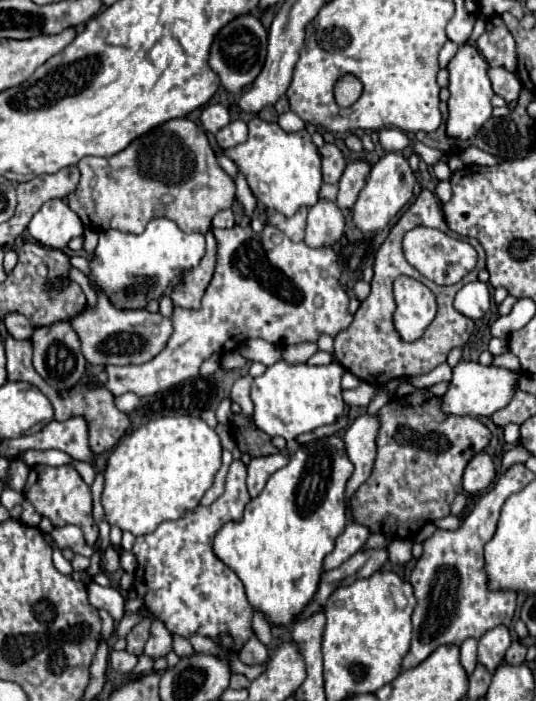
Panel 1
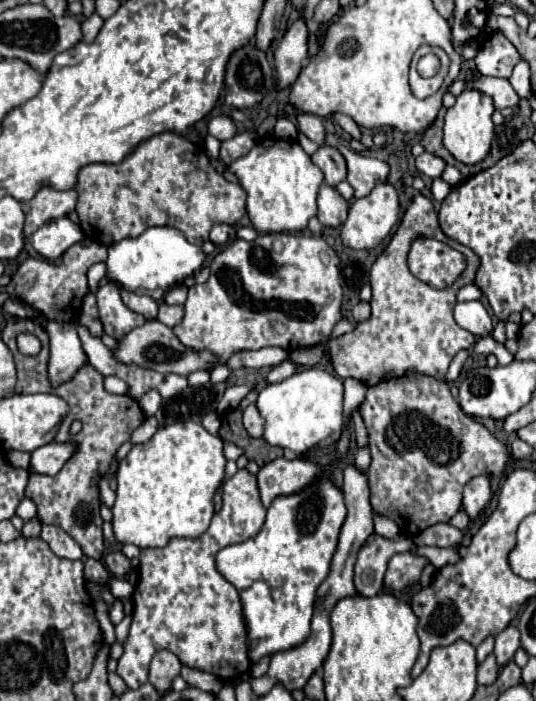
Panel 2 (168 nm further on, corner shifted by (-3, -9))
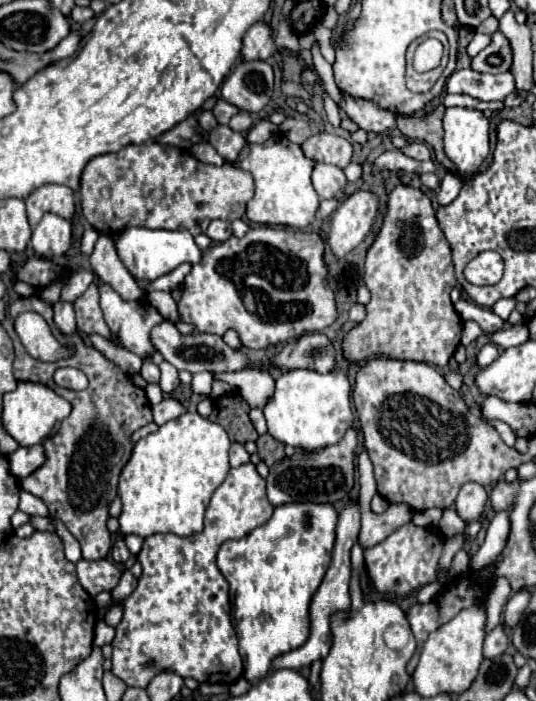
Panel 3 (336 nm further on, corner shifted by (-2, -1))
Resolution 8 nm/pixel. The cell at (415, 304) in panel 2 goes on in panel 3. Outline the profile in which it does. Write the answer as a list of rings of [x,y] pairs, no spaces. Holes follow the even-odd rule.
[[[397,186],[389,194],[383,228],[377,234],[373,246],[367,250],[365,286],[371,292],[371,300],[365,306],[367,316],[361,324],[351,328],[341,342],[345,360],[359,364],[369,356],[383,354],[387,358],[397,360],[417,360],[435,366],[447,366],[447,362],[451,360],[451,356],[459,346],[459,338],[463,332],[463,322],[449,298],[449,292],[453,290],[453,286],[457,286],[457,280],[453,272],[451,246],[437,224],[431,200],[419,188]]]

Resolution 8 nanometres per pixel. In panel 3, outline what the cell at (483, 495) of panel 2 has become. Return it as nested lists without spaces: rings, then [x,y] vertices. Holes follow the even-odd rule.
[[[467,482],[459,490],[459,496],[455,500],[457,512],[465,522],[473,522],[483,514],[483,508],[487,504],[487,492],[477,482]]]

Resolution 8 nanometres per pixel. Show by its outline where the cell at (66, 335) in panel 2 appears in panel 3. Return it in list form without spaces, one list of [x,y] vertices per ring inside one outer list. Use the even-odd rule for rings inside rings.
[[[57,302],[53,304],[53,320],[57,324],[57,328],[61,330],[61,334],[65,336],[71,336],[77,332],[77,326],[75,326],[75,312],[73,312],[73,304],[71,302]]]

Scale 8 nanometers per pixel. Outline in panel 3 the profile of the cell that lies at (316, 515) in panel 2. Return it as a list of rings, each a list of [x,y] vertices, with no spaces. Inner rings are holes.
[[[289,502],[275,506],[267,524],[245,538],[227,540],[217,552],[217,566],[231,584],[233,618],[243,658],[243,676],[253,682],[267,676],[275,656],[299,648],[309,636],[309,602],[319,588],[335,542],[337,510],[333,504]]]

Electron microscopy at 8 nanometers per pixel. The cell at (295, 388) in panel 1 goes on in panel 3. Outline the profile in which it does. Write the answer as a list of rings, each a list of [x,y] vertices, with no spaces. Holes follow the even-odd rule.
[[[287,370],[277,378],[273,396],[265,402],[263,414],[267,420],[269,434],[293,448],[307,452],[321,450],[343,438],[343,432],[353,422],[351,412],[351,384],[343,372],[319,374],[315,370]]]

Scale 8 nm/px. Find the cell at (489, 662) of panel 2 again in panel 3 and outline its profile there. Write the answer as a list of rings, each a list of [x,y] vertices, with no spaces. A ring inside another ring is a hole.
[[[497,626],[495,630],[491,630],[485,638],[485,644],[483,644],[483,656],[485,658],[495,658],[495,656],[501,656],[505,650],[507,650],[507,644],[509,644],[509,636],[505,632],[503,626]]]

